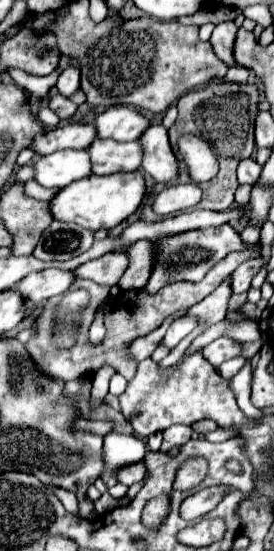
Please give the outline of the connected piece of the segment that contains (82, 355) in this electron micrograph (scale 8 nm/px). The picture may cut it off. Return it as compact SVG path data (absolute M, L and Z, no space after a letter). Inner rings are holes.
M240 251L240 253L230 253L226 259L222 259L220 263L216 263L202 281L198 283L170 283L166 287L162 287L162 291L158 291L158 295L146 295L146 291L138 289L138 291L124 291L124 295L118 301L136 301L136 305L130 303L120 303L116 305L116 309L106 317L108 325L106 325L106 337L94 345L88 337L88 323L84 323L82 331L80 331L80 339L78 345L74 349L62 351L58 347L54 347L54 343L50 343L50 327L48 327L48 313L50 313L50 305L44 305L42 313L38 315L38 319L34 321L34 329L36 335L26 343L26 351L30 355L30 359L34 361L34 365L40 369L42 375L50 377L50 379L58 379L58 381L70 381L70 379L78 379L84 373L94 373L98 371L102 365L112 365L120 375L124 375L128 381L136 375L136 361L132 361L126 353L126 347L132 339L146 335L154 329L158 329L162 325L162 321L170 315L174 315L180 309L190 309L194 303L200 303L208 293L212 293L226 277L232 275L232 271L248 261L258 257L256 251Z

